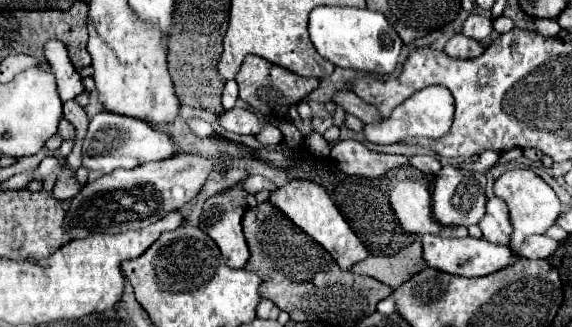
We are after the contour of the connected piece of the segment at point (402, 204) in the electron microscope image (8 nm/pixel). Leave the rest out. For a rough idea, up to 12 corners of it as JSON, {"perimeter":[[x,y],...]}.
{"perimeter":[[422,182],[392,188],[390,204],[402,228],[442,238],[468,236],[464,226],[442,226]]}

